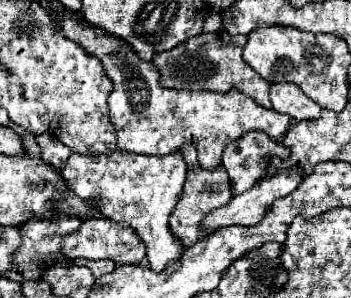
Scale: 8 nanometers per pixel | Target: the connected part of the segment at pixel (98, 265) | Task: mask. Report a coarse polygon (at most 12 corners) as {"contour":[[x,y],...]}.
{"contour":[[65,260],[87,266],[95,278],[109,274],[115,262],[109,260]]}

